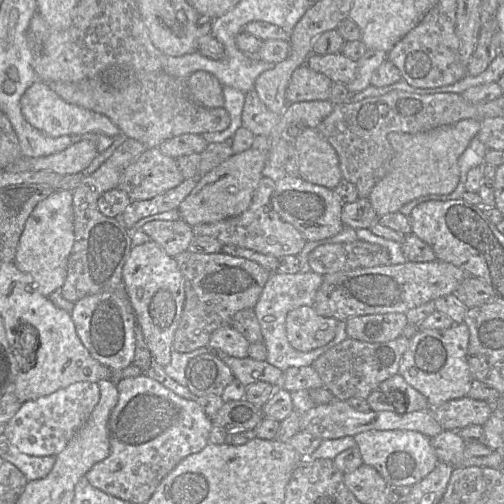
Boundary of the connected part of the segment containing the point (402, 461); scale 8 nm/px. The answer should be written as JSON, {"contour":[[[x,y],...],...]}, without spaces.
{"contour":[[[369,430],[354,436],[364,464],[375,468],[389,485],[413,486],[439,462],[430,437],[412,430]]]}

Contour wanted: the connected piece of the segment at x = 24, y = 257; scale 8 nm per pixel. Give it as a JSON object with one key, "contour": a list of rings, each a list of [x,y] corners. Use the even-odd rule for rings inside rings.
{"contour":[[[56,190],[40,201],[28,217],[14,263],[33,278],[35,289],[45,297],[61,289],[67,276],[68,259],[74,246],[73,193]]]}

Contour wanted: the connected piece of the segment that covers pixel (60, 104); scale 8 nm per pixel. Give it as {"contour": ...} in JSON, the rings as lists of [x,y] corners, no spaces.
{"contour":[[[42,80],[33,83],[24,92],[20,99],[20,107],[26,121],[31,126],[50,137],[60,137],[64,135],[73,136],[86,133],[97,133],[109,137],[117,137],[121,134],[119,127],[108,117],[66,102]]]}

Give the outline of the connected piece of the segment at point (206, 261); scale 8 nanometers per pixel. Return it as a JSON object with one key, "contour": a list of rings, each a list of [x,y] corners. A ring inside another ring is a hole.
{"contour":[[[185,251],[174,257],[184,278],[185,304],[175,331],[172,349],[189,353],[207,347],[212,333],[218,328],[232,326],[234,315],[243,309],[254,308],[272,273],[251,260],[224,253],[201,254]]]}

